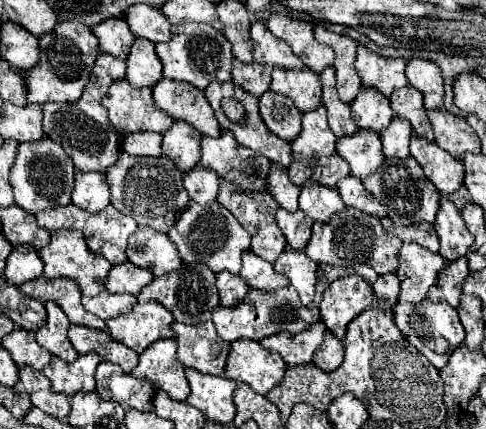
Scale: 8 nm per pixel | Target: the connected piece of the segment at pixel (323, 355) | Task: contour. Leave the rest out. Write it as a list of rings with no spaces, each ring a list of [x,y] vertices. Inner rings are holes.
[[[325,331],[325,341],[321,343],[321,347],[315,351],[313,361],[317,367],[321,367],[323,371],[333,371],[343,363],[343,343],[331,333]]]

